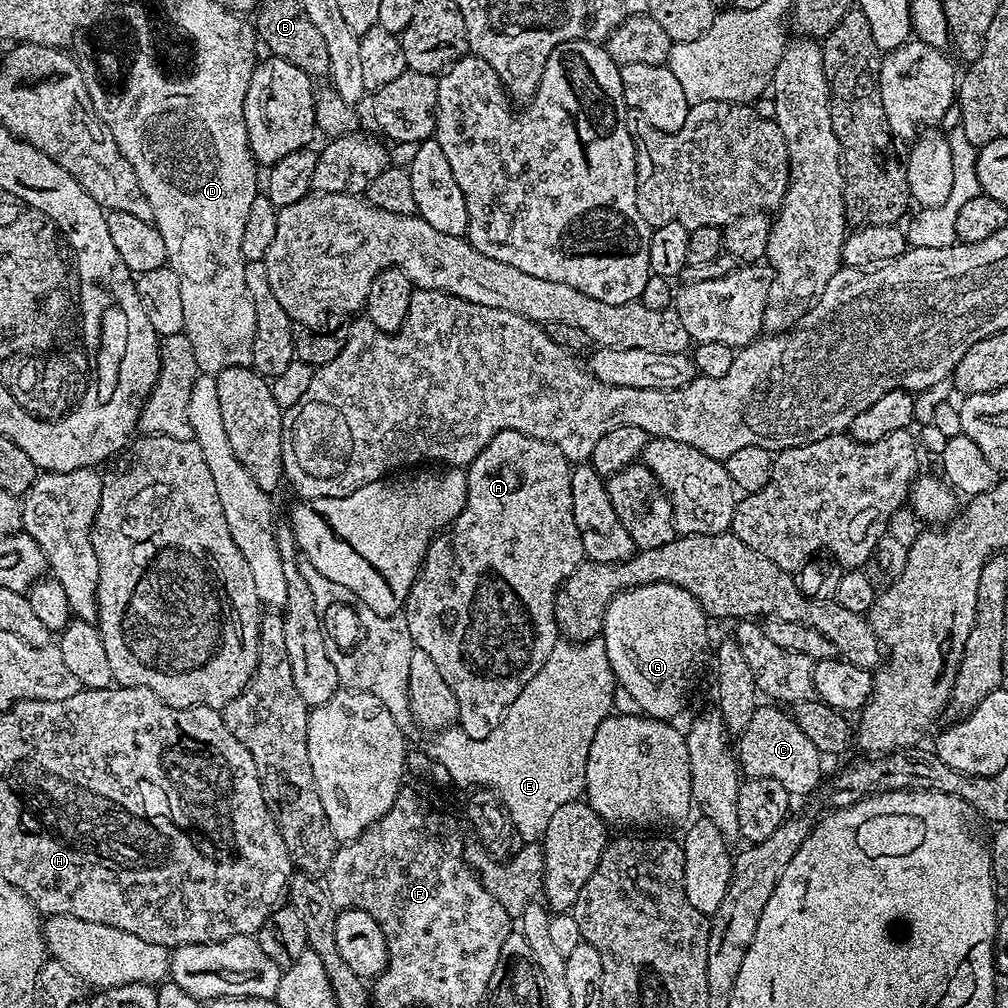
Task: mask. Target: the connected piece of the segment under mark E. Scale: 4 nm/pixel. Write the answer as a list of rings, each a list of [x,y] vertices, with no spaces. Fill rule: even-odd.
[[[603,639],[557,642],[550,658],[546,658],[546,666],[542,666],[542,670],[538,670],[538,674],[526,682],[526,690],[514,698],[504,720],[486,739],[475,740],[458,726],[453,726],[433,735],[432,745],[427,745],[426,751],[448,771],[448,779],[453,785],[476,784],[472,786],[495,792],[521,841],[539,841],[550,822],[550,814],[566,806],[566,802],[574,802],[585,795],[590,744],[594,742],[594,734],[600,723],[613,711],[612,699],[616,686],[616,675],[612,672]]]

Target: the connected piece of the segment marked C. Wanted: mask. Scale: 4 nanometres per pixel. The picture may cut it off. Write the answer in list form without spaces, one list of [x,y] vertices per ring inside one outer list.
[[[772,702],[761,703],[754,710],[754,718],[750,718],[750,726],[739,733],[738,740],[738,764],[745,777],[774,778],[774,782],[786,786],[792,798],[808,796],[819,786],[822,754],[818,746],[806,738],[791,711]]]

